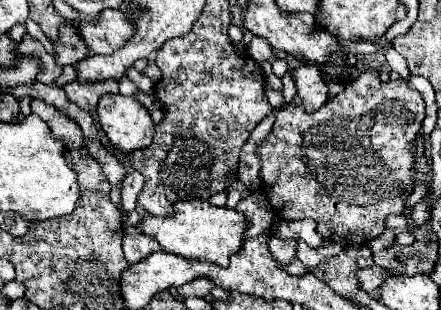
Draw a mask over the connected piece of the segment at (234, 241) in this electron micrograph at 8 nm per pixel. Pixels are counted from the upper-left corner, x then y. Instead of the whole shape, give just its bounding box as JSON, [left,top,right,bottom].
[137,200,245,266]

